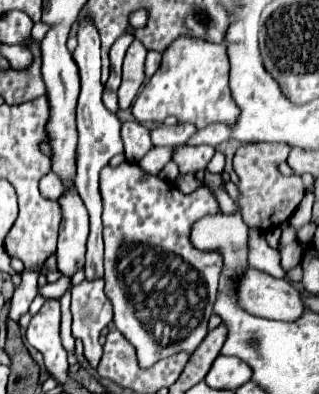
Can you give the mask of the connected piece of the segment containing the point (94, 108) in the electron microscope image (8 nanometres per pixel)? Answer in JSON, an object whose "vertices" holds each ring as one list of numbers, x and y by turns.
{"vertices":[[80,25,78,29,78,47,72,53,78,69,80,69,80,97,78,97,78,111,76,111,76,125,78,125,78,177,76,177,76,189,90,213,90,237,88,237,88,251,86,251,86,267,84,275,88,281,102,279,104,277,104,265,102,265,102,201,98,191,98,175,100,169,108,165,108,161,114,155,122,153,122,139,120,139,120,119,110,113,102,105,102,83,100,83,100,39,98,31,92,25]]}

